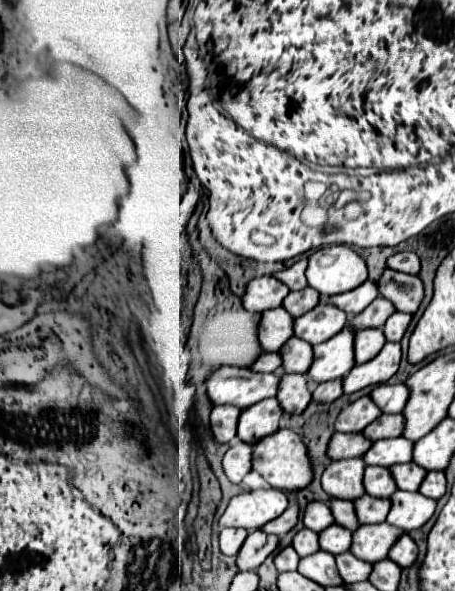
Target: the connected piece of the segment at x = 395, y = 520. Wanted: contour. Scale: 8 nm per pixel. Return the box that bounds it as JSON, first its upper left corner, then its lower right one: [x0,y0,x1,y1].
[387,491,437,531]

